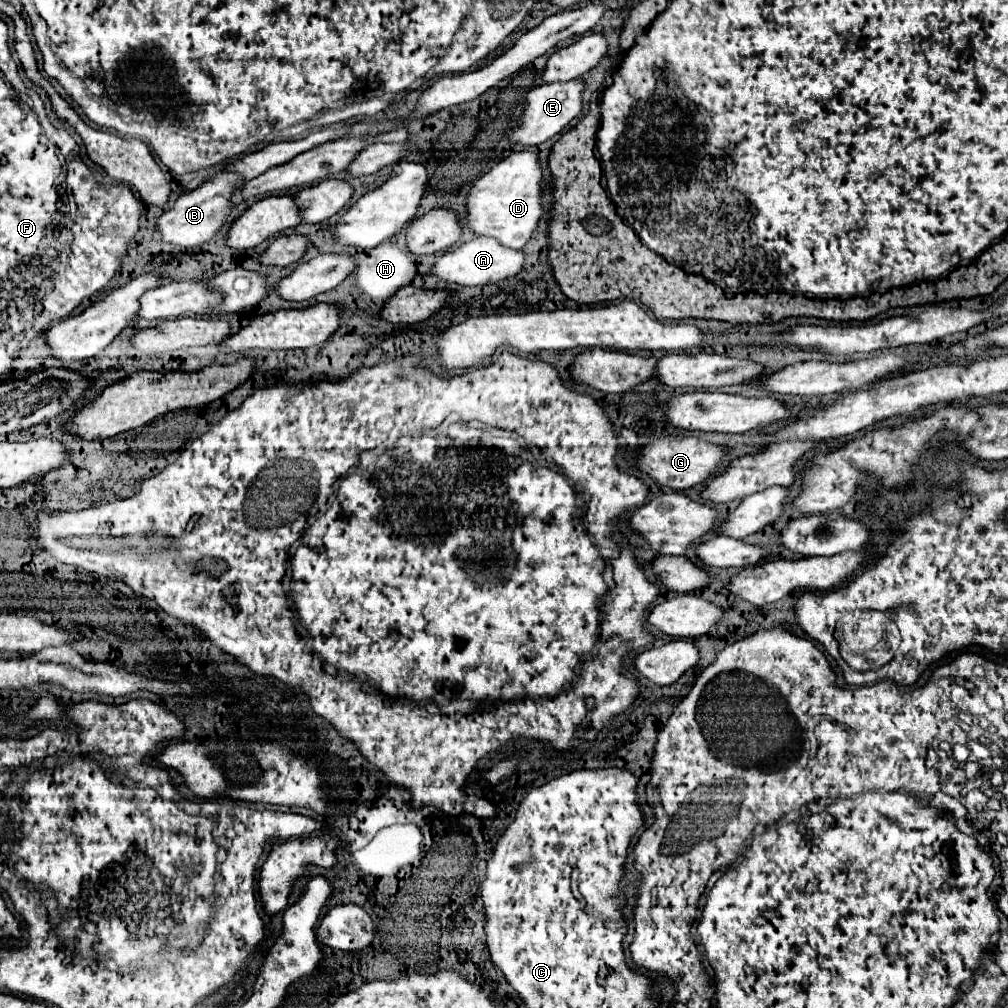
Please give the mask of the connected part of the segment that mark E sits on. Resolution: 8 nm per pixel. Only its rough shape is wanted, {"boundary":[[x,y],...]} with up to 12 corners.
{"boundary":[[585,81],[529,91],[511,139],[537,145],[583,111]]}

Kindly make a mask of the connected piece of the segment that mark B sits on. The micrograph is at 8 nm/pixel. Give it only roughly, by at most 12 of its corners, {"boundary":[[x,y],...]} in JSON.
{"boundary":[[221,171],[181,193],[157,219],[163,241],[211,241],[237,209],[247,183]]}

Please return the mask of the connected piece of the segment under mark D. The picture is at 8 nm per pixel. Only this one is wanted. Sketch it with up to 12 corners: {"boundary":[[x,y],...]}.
{"boundary":[[535,151],[475,181],[467,221],[521,249],[543,217]]}

